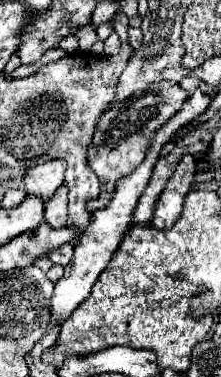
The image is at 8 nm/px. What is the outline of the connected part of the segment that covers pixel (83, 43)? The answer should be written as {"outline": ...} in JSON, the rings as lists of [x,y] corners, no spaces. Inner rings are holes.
{"outline":[[[86,25],[84,29],[72,29],[72,35],[78,37],[82,51],[90,51],[92,45],[98,41],[98,37],[96,37],[96,27],[94,27],[94,25]]]}

